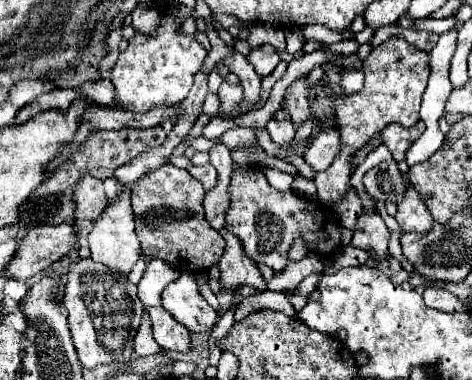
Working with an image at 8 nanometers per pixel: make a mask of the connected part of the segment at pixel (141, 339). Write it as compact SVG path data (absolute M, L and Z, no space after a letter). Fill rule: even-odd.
M144 313L144 317L142 317L142 323L140 323L138 333L136 333L136 337L134 337L134 351L136 351L140 357L154 355L154 353L160 351L158 343L156 343L154 337L152 337L152 331L150 331L150 319L148 319L146 313Z

